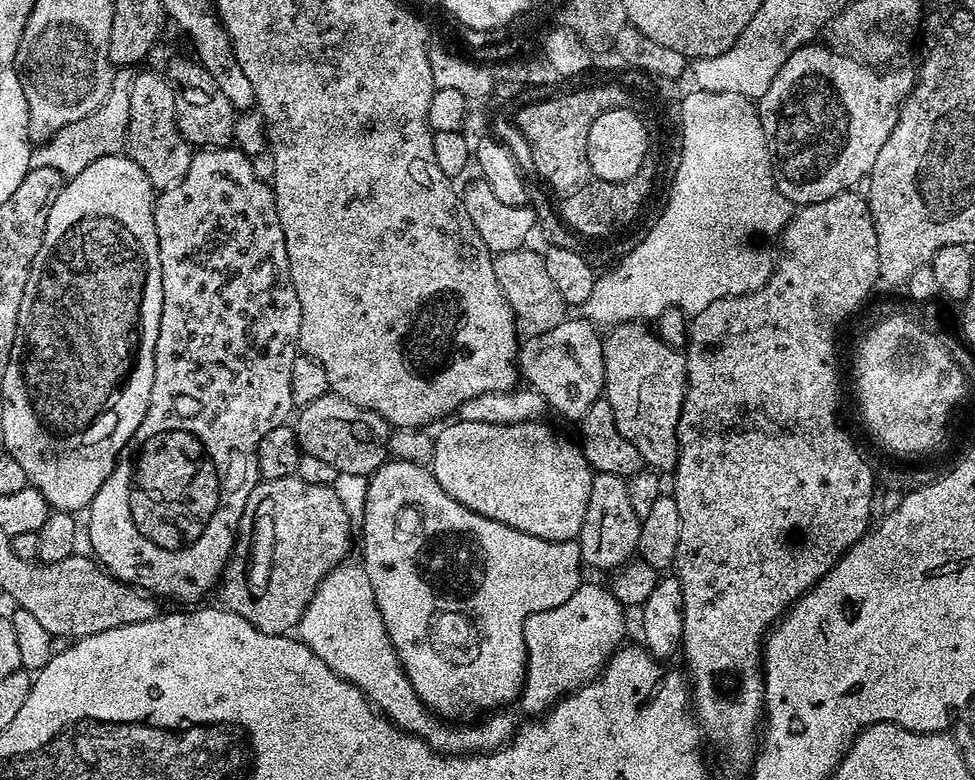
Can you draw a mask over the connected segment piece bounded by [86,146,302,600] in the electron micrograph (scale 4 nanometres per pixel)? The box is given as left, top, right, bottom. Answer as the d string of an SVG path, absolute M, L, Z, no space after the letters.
M235 146L201 147L193 151L185 176L155 197L152 209L162 266L164 301L162 322L158 322L158 342L154 350L154 386L150 394L150 406L146 418L142 418L138 430L134 430L130 442L121 450L114 470L106 478L106 482L102 482L98 494L94 494L92 503L86 509L88 544L93 552L91 555L115 580L133 584L157 598L169 596L172 600L196 600L219 585L224 567L232 557L232 548L236 544L236 534L240 531L240 519L246 510L246 502L260 480L256 447L262 442L262 438L266 438L266 434L270 434L270 430L288 424L294 412L290 394L290 370L298 354L302 306L290 278L290 262L286 258L282 222L278 222L276 195L272 193L268 182L258 178L252 159L253 157Z

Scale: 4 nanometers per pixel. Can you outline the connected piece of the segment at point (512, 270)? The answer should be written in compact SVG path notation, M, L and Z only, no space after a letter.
M525 246L502 252L492 261L494 278L498 278L502 294L516 311L519 331L525 337L546 334L546 330L554 330L554 326L558 326L566 318L564 299L554 287L543 255L539 251L531 252L530 249L531 247Z

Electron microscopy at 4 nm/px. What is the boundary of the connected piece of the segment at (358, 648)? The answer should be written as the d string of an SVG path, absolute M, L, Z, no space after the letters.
M352 563L339 564L320 583L300 619L298 639L314 650L314 654L318 654L318 658L334 670L334 674L362 689L373 708L387 716L391 724L403 732L423 738L434 749L483 754L495 752L509 743L514 736L514 724L503 720L500 714L493 715L496 716L493 720L477 728L456 728L460 726L449 726L421 702L414 686L410 686L410 678L404 667L400 665L398 654L390 642L390 634L386 634L370 578L366 578L366 570L359 563Z

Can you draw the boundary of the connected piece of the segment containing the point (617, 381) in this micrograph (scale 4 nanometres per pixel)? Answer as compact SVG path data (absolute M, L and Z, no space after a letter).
M633 322L618 324L611 329L604 341L604 390L603 395L614 410L614 422L622 430L622 438L631 442L642 454L645 465L661 474L671 473L680 453L680 442L676 439L676 427L680 421L680 411L684 405L684 391L688 389L688 371L684 361L685 353L672 348L647 323Z

